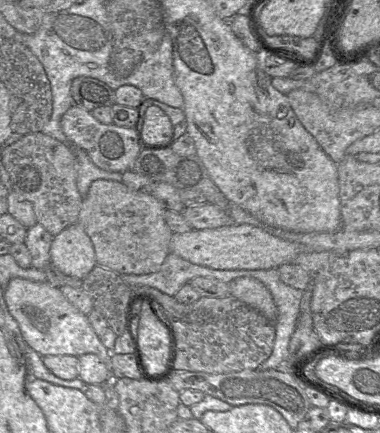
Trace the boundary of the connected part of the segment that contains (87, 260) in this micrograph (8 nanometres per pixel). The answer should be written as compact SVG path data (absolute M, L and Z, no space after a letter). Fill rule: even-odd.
M79 223L53 237L50 260L62 273L81 280L97 265L93 243Z

